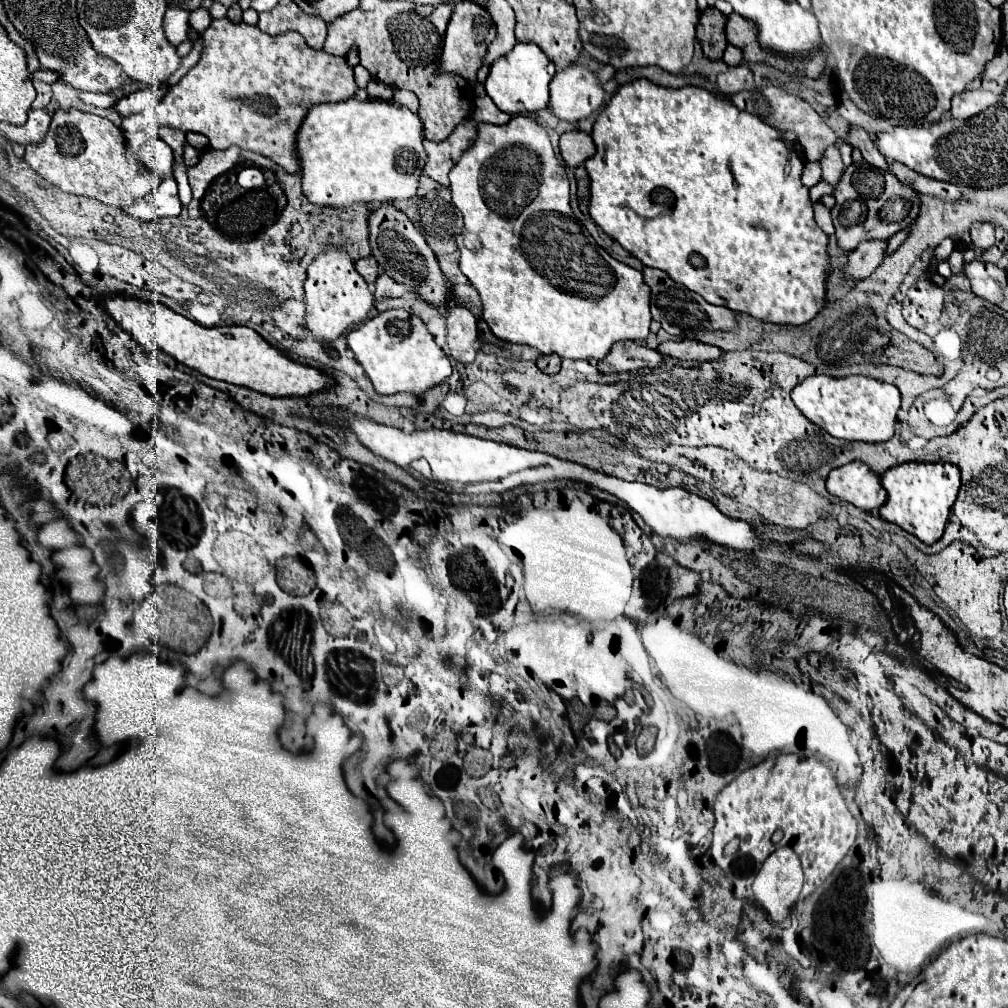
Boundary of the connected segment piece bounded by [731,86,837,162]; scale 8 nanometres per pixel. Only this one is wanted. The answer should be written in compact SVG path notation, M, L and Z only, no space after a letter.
M767 86L763 90L751 90L751 92L737 92L731 102L735 106L739 106L739 110L751 112L753 116L759 116L761 120L765 120L765 124L777 128L777 130L791 130L797 136L797 142L803 146L805 150L805 158L809 162L819 162L825 148L835 144L837 136L833 134L833 130L823 122L823 118L799 96L787 94L777 86Z

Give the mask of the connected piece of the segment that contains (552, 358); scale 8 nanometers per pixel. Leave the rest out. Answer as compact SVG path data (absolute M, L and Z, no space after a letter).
M549 354L549 356L541 356L537 360L537 366L541 372L545 374L557 374L561 370L561 358L555 356L555 354Z

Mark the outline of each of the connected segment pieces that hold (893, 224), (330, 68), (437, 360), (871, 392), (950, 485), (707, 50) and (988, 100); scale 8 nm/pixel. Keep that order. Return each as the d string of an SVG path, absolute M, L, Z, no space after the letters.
M851 164L845 168L833 196L837 204L831 208L831 218L835 224L837 246L845 252L855 250L865 240L887 240L899 230L907 230L919 210L917 194L899 184L897 176L891 172L879 172L871 166L863 168L861 164Z
M217 18L209 24L209 28L203 32L203 38L205 38L205 48L203 48L203 54L201 54L201 60L175 84L169 88L169 92L165 94L163 100L159 100L157 104L157 122L159 126L169 126L169 128L177 128L181 132L199 132L199 134L205 134L209 138L209 146L211 148L217 148L217 150L225 150L229 146L239 146L243 150L251 150L251 152L257 152L269 160L273 160L277 166L281 166L287 174L293 174L293 172L299 172L299 162L297 162L297 156L295 156L295 132L299 128L299 124L303 122L305 118L305 112L309 108L313 108L315 104L319 102L341 102L341 100L347 100L355 94L357 90L357 84L353 80L353 68L347 66L345 58L339 58L339 56L331 56L327 54L325 50L313 50L311 46L307 46L307 42L301 38L301 34L297 32L285 32L285 34L277 34L277 36L271 36L271 34L263 34L257 26L249 26L245 22L231 22L229 18Z
M385 310L379 316L371 318L369 322L363 322L361 326L357 326L355 330L349 332L347 336L347 344L353 350L357 362L363 366L363 370L367 372L369 380L373 382L373 388L379 394L399 394L399 392L409 392L415 396L421 396L423 392L427 392L429 388L441 384L443 380L447 380L451 376L451 362L445 356L445 352L435 344L433 336L427 332L425 324L409 314L407 310Z
M809 376L793 388L791 398L807 420L817 424L831 436L863 442L885 442L893 438L897 410L901 402L897 386L865 376L849 378Z
M905 462L889 468L881 476L881 484L887 490L887 502L881 506L879 514L885 522L893 522L909 534L917 536L925 544L935 544L945 530L949 510L957 498L961 476L959 468L951 464L929 464L929 462Z
M707 8L701 12L697 24L697 40L703 48L705 58L709 60L723 58L723 52L727 48L725 24L727 24L727 16L721 14L717 8Z
M967 90L967 92L961 92L961 94L953 96L951 116L967 120L967 118L983 112L985 108L993 106L997 100L999 100L999 94L985 92L985 90Z

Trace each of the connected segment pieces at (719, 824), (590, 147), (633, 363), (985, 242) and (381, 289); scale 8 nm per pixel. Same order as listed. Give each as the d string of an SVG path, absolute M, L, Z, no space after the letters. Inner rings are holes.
M795 754L771 756L771 758L763 760L761 764L739 774L731 784L727 784L717 794L713 812L715 812L715 826L713 826L711 856L713 856L715 864L725 872L729 882L733 884L735 896L741 900L745 900L749 896L751 882L753 882L755 874L759 872L763 860L777 848L777 844L771 842L771 836L775 830L783 832L783 840L779 844L791 846L795 850L795 854L801 858L801 866L805 872L805 886L801 892L801 900L811 896L827 880L827 876L835 870L835 866L845 858L845 854L849 852L849 848L853 846L855 836L857 836L857 820L849 812L831 770L815 758L799 758ZM731 840L739 840L739 846L735 852L727 854L727 846L731 844Z
M579 130L565 132L559 140L559 150L569 168L581 166L587 158L595 154L595 144L589 134L583 134Z
M623 340L615 344L615 348L611 348L607 358L591 360L591 364L603 374L617 374L617 372L633 372L641 368L657 368L663 364L663 356L657 350Z
M975 224L975 228L971 228L971 242L973 248L987 252L995 242L995 228L991 224Z
M379 276L375 282L375 300L383 300L383 298L397 298L405 292L405 288L401 284L395 284L389 276Z

